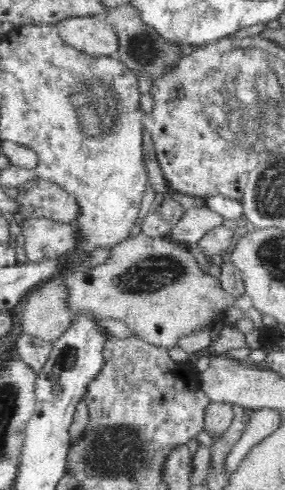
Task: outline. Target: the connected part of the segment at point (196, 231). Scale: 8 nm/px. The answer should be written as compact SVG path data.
M197 203L188 208L175 227L164 234L162 238L168 243L188 247L189 244L196 243L210 228L218 227L223 223L224 220L213 211Z

